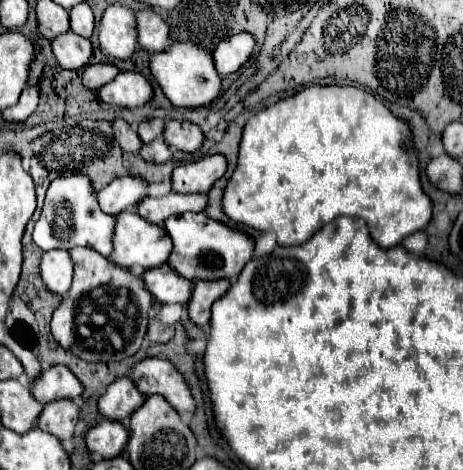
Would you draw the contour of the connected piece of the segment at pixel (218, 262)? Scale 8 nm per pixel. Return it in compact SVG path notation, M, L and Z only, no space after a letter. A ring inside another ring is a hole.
M182 213L168 217L164 221L164 231L172 239L172 253L168 257L168 265L182 277L194 281L216 281L216 279L230 279L234 281L242 267L252 259L254 241L238 229L230 229L206 213Z

